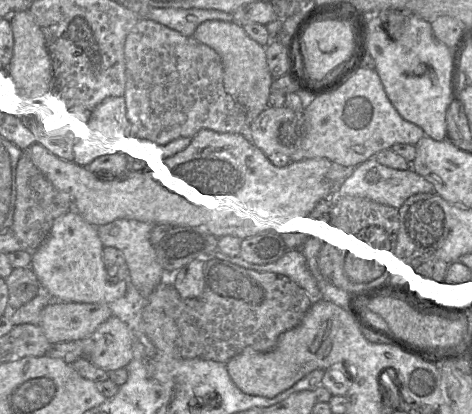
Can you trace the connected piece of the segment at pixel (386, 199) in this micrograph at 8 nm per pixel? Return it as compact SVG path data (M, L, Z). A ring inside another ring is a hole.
M370 158L355 167L352 175L343 182L339 189L339 198L365 198L398 210L407 199L416 194L435 194L434 186L424 177L417 174L411 168L411 165L405 171L394 170L379 164L375 158Z

